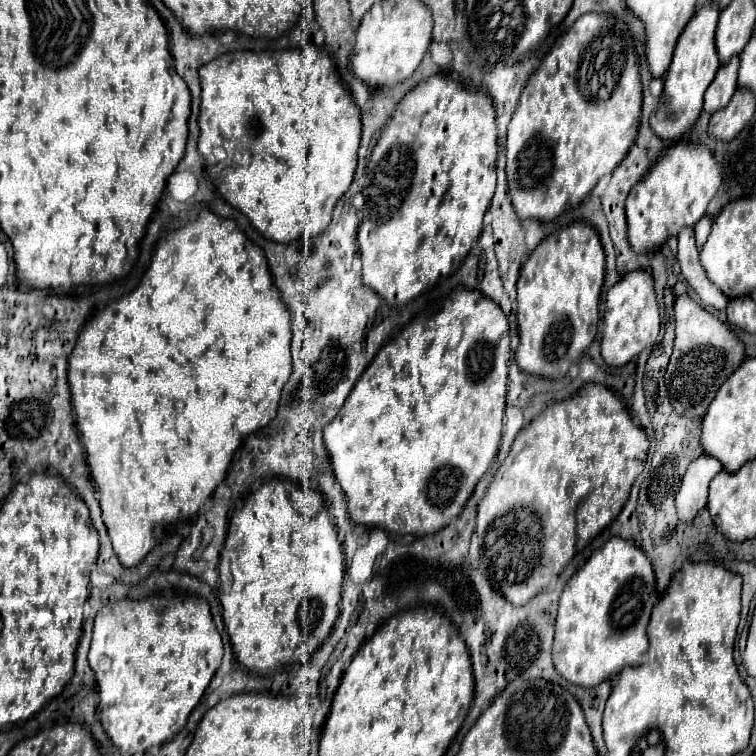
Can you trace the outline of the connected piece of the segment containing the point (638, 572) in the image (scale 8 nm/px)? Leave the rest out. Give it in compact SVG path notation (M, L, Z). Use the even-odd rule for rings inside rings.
M610 538L602 548L594 550L588 562L568 580L558 606L556 636L554 636L554 664L560 676L580 686L596 686L602 680L614 678L624 666L638 666L646 660L648 640L646 624L652 606L658 602L658 590L650 560L632 542Z

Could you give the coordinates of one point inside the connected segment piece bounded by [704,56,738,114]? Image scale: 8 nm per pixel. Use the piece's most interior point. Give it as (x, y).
(719, 93)

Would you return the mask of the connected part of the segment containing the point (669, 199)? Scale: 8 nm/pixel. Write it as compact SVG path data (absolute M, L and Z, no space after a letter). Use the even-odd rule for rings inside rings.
M678 142L670 146L650 166L650 172L634 186L626 200L628 240L634 252L650 252L662 246L668 236L676 236L680 228L694 226L704 216L720 182L722 168L708 146L692 142Z

